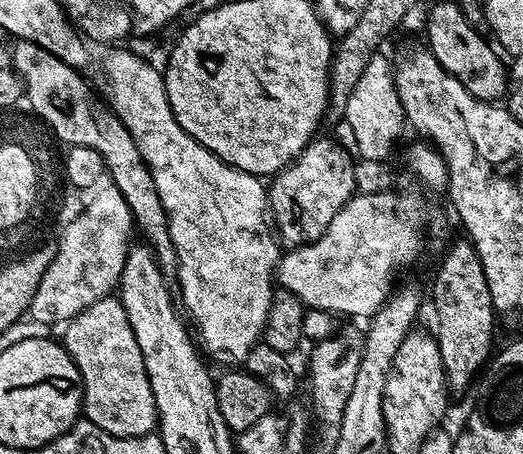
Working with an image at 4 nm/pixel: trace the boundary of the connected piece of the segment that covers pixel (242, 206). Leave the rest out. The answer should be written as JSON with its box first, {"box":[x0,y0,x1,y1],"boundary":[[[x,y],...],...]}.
{"box":[98,46,280,366],"boundary":[[[110,46],[105,49],[106,53],[99,58],[98,64],[102,67],[102,73],[99,74],[98,80],[102,83],[102,92],[105,103],[111,112],[115,112],[120,118],[120,122],[124,122],[124,126],[128,130],[128,134],[132,134],[132,138],[136,142],[136,146],[140,150],[140,154],[144,158],[144,162],[148,166],[148,170],[152,174],[152,182],[156,182],[156,194],[160,194],[160,202],[166,211],[168,218],[168,230],[172,238],[172,246],[174,253],[178,259],[178,274],[176,283],[182,287],[182,300],[180,296],[180,304],[184,309],[185,315],[192,321],[193,327],[196,329],[197,339],[202,339],[201,347],[207,353],[211,352],[218,360],[227,360],[227,365],[234,366],[237,362],[245,361],[248,353],[254,348],[254,345],[262,340],[262,331],[266,329],[266,318],[268,316],[268,306],[272,302],[276,280],[276,269],[280,259],[280,241],[272,231],[271,221],[268,219],[268,188],[259,177],[248,174],[239,168],[233,168],[232,165],[224,163],[216,154],[212,154],[204,146],[200,146],[200,142],[196,142],[196,138],[192,138],[180,126],[180,122],[176,122],[176,114],[172,114],[172,106],[168,102],[168,90],[166,89],[166,77],[161,71],[158,72],[145,60],[142,56],[137,56],[134,52],[122,48],[126,46]]]}

